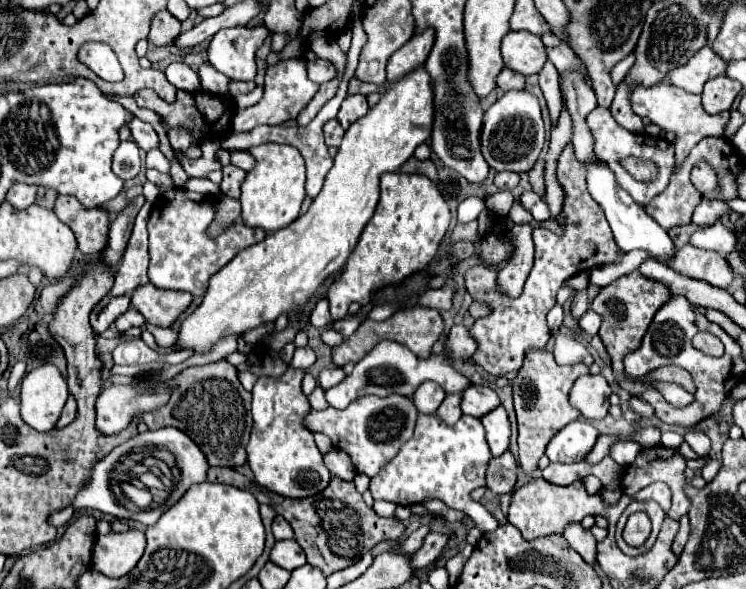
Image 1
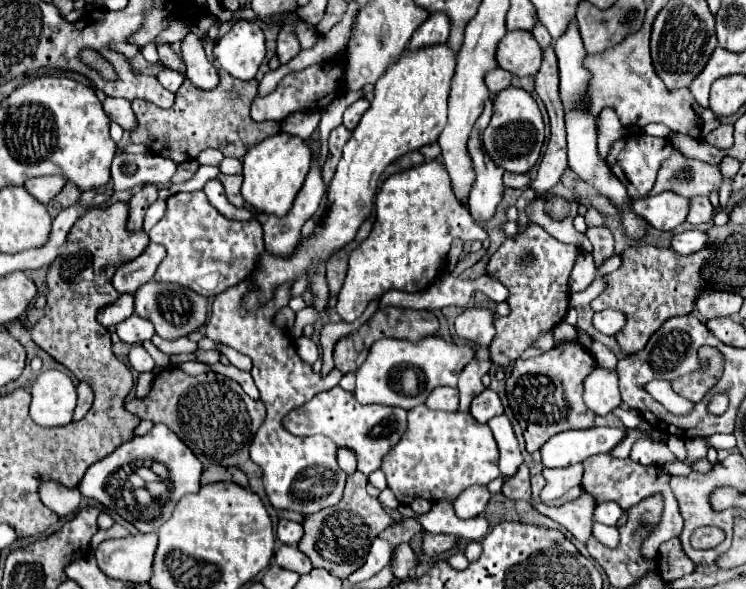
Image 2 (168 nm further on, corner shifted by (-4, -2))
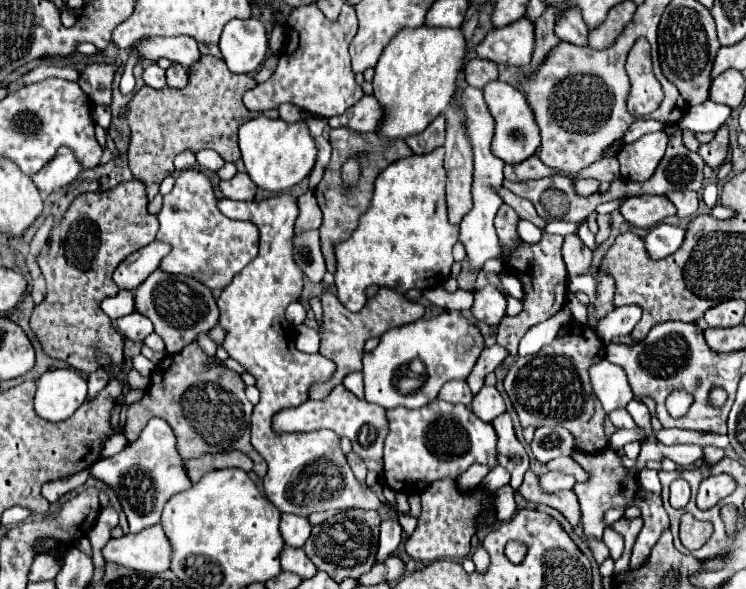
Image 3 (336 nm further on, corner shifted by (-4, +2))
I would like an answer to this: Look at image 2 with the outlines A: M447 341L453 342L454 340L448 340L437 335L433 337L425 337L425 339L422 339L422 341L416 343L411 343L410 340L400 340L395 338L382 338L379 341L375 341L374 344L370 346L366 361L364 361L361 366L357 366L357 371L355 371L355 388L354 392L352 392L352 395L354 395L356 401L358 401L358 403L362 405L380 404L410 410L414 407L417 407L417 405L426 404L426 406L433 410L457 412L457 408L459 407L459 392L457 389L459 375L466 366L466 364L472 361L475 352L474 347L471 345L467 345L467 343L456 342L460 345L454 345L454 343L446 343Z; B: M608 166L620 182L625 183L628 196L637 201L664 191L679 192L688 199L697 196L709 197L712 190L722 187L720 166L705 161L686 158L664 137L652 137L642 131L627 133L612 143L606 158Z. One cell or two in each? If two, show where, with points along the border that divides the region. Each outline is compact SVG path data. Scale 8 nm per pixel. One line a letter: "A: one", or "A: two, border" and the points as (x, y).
A: two, border (456, 388), (439, 385), (426, 397), (425, 403)
B: two, border (674, 147), (671, 155), (657, 171), (653, 187), (647, 193), (648, 195)

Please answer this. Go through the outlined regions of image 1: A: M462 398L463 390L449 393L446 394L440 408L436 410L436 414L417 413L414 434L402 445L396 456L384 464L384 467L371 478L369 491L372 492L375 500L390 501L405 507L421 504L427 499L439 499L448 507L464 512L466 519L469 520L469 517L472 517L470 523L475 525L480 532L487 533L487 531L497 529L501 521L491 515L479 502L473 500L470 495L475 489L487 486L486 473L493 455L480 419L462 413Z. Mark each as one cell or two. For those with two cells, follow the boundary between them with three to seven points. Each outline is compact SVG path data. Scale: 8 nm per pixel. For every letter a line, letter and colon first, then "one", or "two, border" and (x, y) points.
A: two, border (462, 413), (452, 424), (448, 424), (434, 414)

